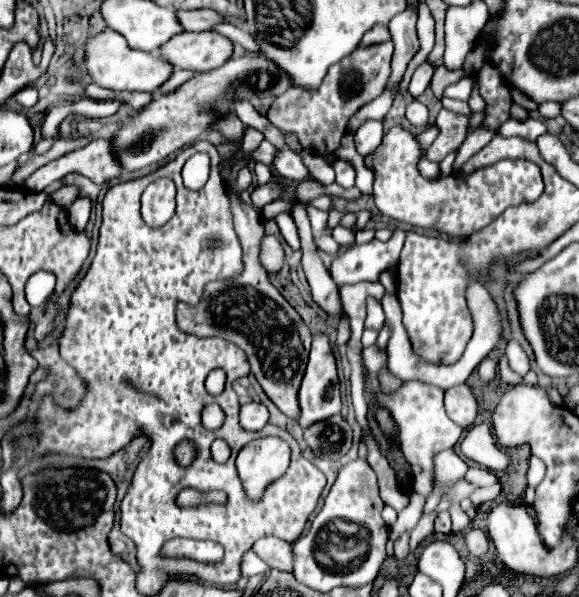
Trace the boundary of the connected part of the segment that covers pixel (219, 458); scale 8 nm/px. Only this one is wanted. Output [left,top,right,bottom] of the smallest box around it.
[211,440,231,463]

